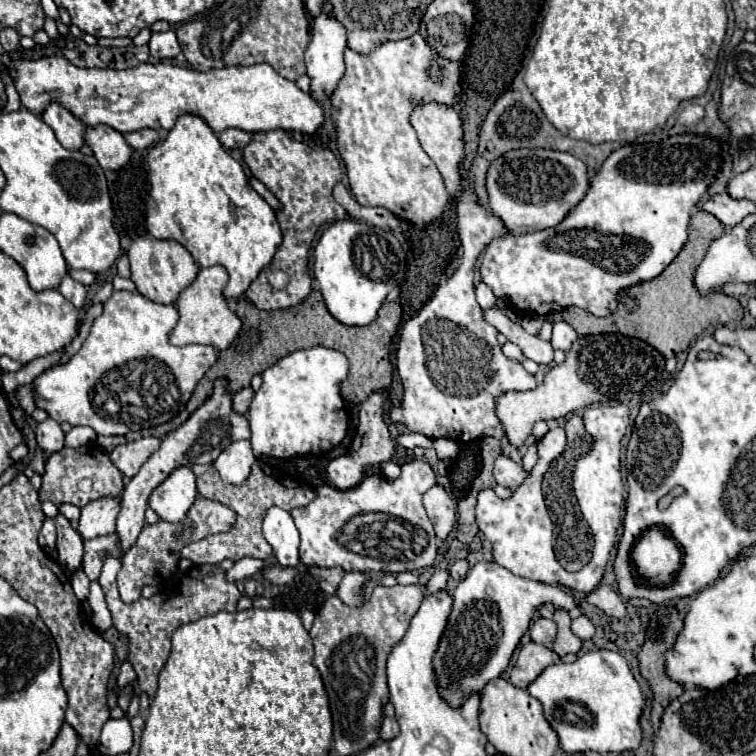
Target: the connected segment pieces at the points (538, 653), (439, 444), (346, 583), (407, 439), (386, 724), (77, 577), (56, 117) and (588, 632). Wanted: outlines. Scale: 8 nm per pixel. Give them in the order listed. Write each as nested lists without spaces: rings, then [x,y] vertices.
[[[530,641],[528,645],[524,645],[520,649],[508,681],[518,689],[526,689],[528,683],[534,681],[538,673],[542,673],[546,667],[550,667],[558,661],[560,661],[560,657],[552,649],[548,649],[544,645],[536,645]]]
[[[436,439],[434,449],[440,461],[454,461],[458,455],[458,445],[452,439]]]
[[[346,573],[342,577],[342,583],[336,589],[336,597],[344,601],[350,607],[356,607],[362,603],[362,583],[368,579],[364,573]]]
[[[419,433],[401,434],[395,439],[396,443],[407,448],[414,449],[421,447],[423,449],[431,448],[433,440]]]
[[[384,717],[384,721],[382,721],[382,727],[380,727],[380,737],[384,739],[384,741],[388,741],[388,739],[394,739],[396,735],[398,735],[398,723],[396,723],[396,719],[394,717]]]
[[[76,569],[74,575],[72,575],[72,589],[74,589],[74,595],[80,603],[84,603],[88,599],[88,587],[90,587],[90,579],[84,577],[82,569]]]
[[[52,101],[46,111],[42,113],[42,121],[54,131],[56,139],[60,141],[60,145],[64,149],[80,149],[84,139],[84,123],[80,119],[76,119],[66,107],[62,107],[60,103]]]
[[[584,615],[573,619],[571,628],[572,633],[574,633],[578,639],[582,639],[582,641],[590,641],[594,636],[594,625],[592,625]]]

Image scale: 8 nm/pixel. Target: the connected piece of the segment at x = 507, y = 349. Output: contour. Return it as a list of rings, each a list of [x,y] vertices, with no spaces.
[[[506,343],[506,345],[502,345],[502,351],[504,351],[504,355],[506,357],[510,357],[512,361],[518,361],[518,363],[522,363],[524,361],[524,353],[522,353],[522,349],[518,347],[518,345],[514,345],[514,343]]]

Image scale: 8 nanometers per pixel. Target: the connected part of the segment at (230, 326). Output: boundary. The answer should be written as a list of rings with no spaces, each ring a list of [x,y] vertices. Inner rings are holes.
[[[214,265],[208,269],[200,269],[198,277],[188,285],[176,299],[176,309],[180,319],[170,333],[170,343],[184,347],[184,345],[212,345],[214,349],[226,349],[240,331],[240,319],[228,309],[226,299],[222,297],[222,289],[228,281],[228,273],[224,267]]]

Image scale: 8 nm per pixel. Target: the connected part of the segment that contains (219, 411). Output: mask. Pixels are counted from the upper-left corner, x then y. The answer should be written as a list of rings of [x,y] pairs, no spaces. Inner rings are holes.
[[[218,379],[214,385],[212,397],[198,407],[184,425],[174,429],[162,439],[160,449],[142,465],[136,477],[130,479],[130,483],[124,487],[122,495],[122,509],[116,519],[116,537],[118,537],[118,551],[126,553],[134,543],[136,537],[144,525],[144,511],[148,507],[150,493],[176,469],[182,465],[194,465],[194,463],[214,463],[214,459],[220,455],[224,447],[228,447],[232,441],[248,439],[248,421],[244,415],[232,413],[232,395],[226,391],[226,381]]]

